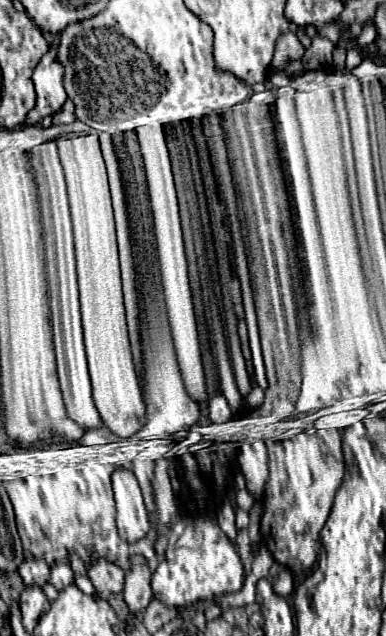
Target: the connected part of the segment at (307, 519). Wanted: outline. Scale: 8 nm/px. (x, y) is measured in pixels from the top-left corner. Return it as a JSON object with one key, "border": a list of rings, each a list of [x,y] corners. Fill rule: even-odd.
{"border":[[[306,429],[288,441],[266,441],[270,479],[262,499],[262,543],[272,557],[292,573],[308,573],[320,551],[320,531],[330,515],[334,495],[344,481],[344,457],[336,429]]]}

